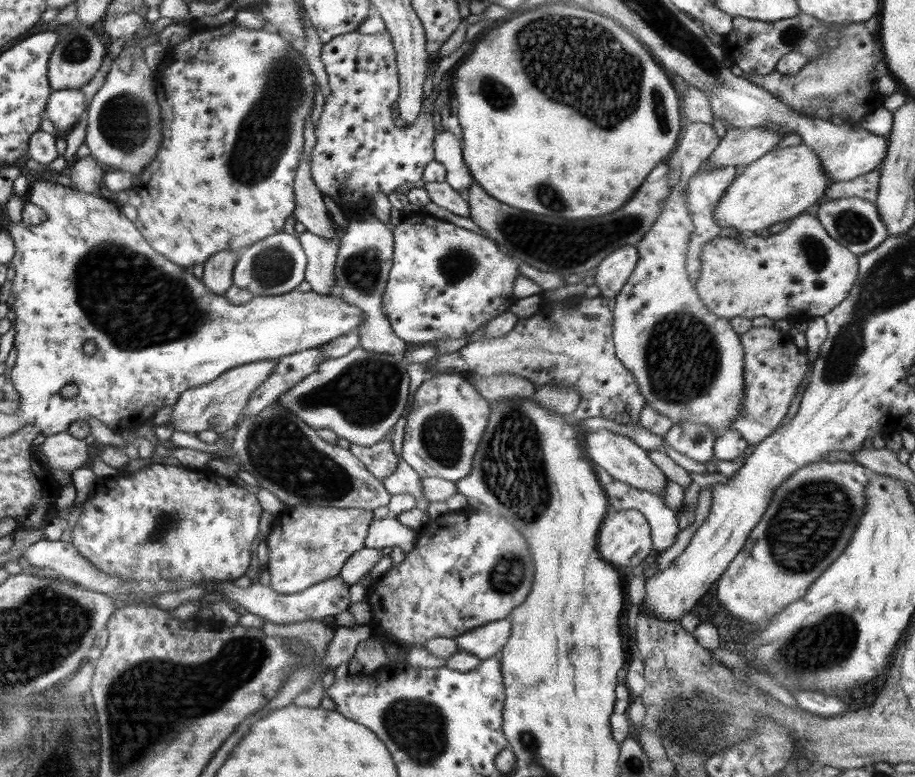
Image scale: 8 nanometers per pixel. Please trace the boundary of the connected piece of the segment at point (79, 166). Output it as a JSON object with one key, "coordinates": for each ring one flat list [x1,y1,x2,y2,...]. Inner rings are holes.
{"coordinates":[[90,154,79,158,72,168,70,168,70,178,74,182,72,187,86,194,99,195,102,186,103,176,107,169,97,162]]}

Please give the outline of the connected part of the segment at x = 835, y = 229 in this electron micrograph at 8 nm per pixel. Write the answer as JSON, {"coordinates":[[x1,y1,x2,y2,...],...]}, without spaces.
{"coordinates":[[838,198,819,203,814,215,818,217,827,233,838,244,845,246,857,257,870,252,889,237,886,225,879,217,875,203,867,202,862,198]]}

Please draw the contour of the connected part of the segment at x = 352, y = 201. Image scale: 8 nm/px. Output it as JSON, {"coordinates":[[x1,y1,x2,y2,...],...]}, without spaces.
{"coordinates":[[358,31,338,35,323,44,320,60,328,74,330,95,323,105,316,130,316,144,311,154,311,177,322,196,330,197,348,216,355,218,356,210,366,210,377,192,387,197,398,186,416,184,423,179,423,172,429,162,435,160,433,147,436,130,432,112,422,112,405,128,394,125,392,110,399,97,399,76,396,65,396,50,388,31,375,35,361,34]]}

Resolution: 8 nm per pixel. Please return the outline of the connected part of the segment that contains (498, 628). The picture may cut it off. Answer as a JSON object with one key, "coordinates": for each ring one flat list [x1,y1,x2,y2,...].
{"coordinates":[[511,618,488,622,454,638,460,650,469,652,481,660,498,656,511,635]]}

